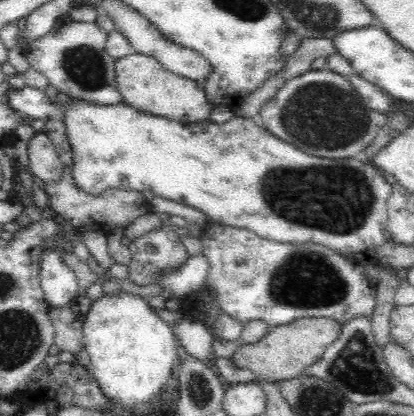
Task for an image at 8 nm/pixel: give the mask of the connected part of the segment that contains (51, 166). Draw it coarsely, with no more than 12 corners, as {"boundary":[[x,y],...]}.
{"boundary":[[44,131],[28,142],[27,172],[39,184],[63,178],[64,167]]}

